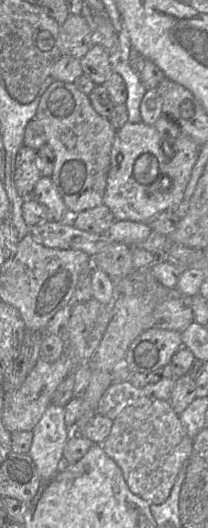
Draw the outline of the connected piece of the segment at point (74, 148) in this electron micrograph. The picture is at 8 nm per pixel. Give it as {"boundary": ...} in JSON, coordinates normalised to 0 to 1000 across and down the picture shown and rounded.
{"boundary":[[[260,152],[202,180],[168,218],[207,241],[221,273],[264,294],[264,313],[240,337],[293,369],[341,409],[495,386],[529,318],[534,282],[558,248],[519,223],[476,218],[433,193],[428,182],[394,176],[351,157]]]}

